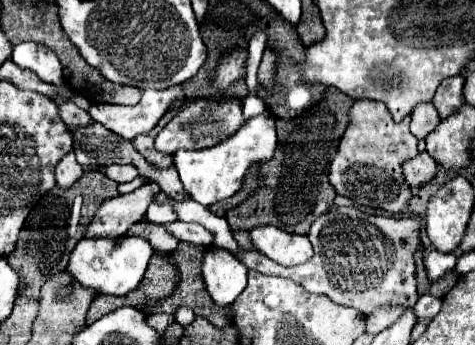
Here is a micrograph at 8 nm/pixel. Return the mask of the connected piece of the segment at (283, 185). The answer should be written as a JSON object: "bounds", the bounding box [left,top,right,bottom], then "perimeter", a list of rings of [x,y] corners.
{"bounds":[225,87,353,235],"perimeter":[[[329,87],[325,91],[325,99],[305,111],[301,117],[291,121],[277,119],[279,145],[275,157],[267,163],[261,163],[261,187],[247,201],[229,209],[225,215],[233,231],[251,231],[257,225],[271,223],[283,231],[307,235],[311,223],[333,205],[335,189],[329,183],[327,165],[331,165],[339,147],[339,139],[349,125],[351,105],[353,99],[349,95]]]}

